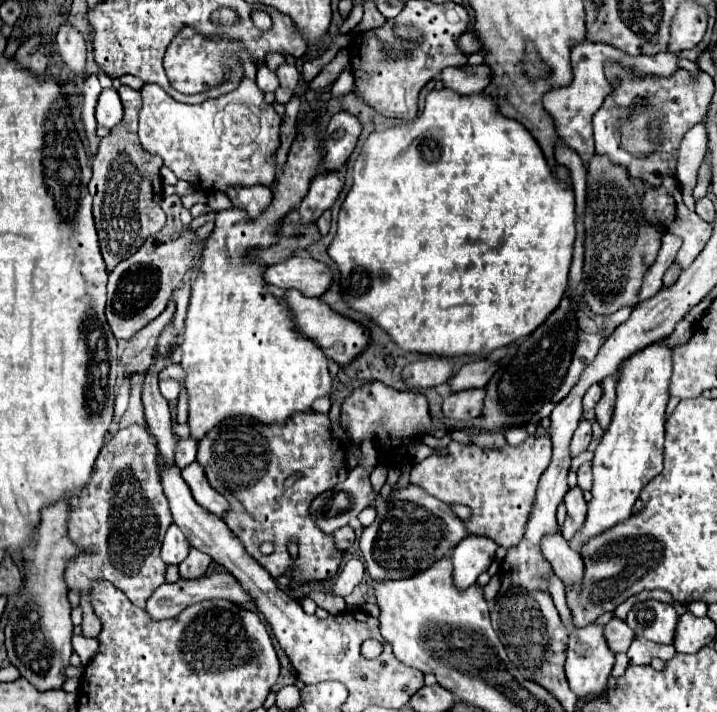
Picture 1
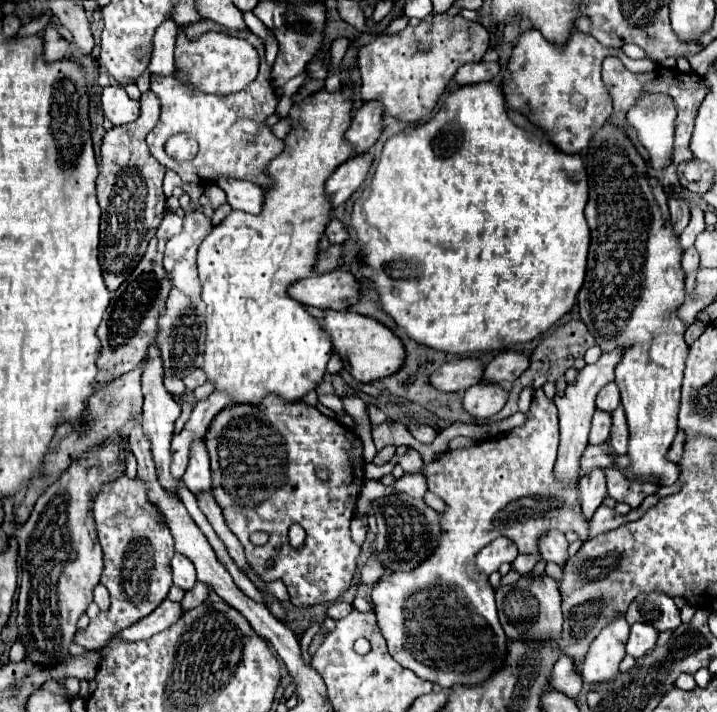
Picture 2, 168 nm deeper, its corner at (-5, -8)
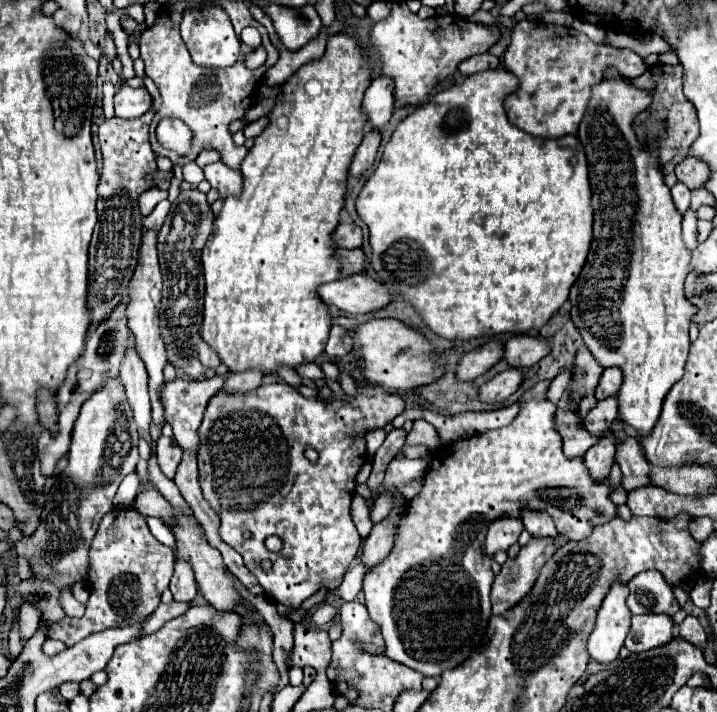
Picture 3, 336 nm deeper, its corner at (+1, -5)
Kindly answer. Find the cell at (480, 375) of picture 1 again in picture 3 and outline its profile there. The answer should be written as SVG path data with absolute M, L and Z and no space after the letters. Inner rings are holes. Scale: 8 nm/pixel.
M518 335L504 343L502 361L506 361L508 367L514 367L514 369L528 369L528 367L536 365L544 355L548 355L548 351L550 351L550 347L548 347L546 339Z

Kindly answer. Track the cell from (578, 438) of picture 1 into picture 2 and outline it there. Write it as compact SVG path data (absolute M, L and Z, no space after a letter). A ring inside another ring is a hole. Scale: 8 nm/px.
M596 410L592 416L592 430L590 430L590 444L604 444L610 436L612 416L610 412Z

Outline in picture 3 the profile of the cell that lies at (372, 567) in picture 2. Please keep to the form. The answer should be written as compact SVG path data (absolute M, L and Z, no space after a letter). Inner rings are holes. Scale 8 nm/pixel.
M386 519L378 525L372 527L368 539L362 545L362 555L360 555L360 563L366 569L376 567L380 561L384 561L388 557L388 553L392 551L392 543L394 543L394 535L396 535L396 527L392 527Z

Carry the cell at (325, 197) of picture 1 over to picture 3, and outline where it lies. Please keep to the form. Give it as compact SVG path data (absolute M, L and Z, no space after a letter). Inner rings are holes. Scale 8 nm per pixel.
M368 131L360 143L360 147L356 149L354 153L354 159L350 163L350 171L348 171L348 177L360 177L364 175L374 159L376 159L376 151L378 151L378 145L380 145L380 131Z

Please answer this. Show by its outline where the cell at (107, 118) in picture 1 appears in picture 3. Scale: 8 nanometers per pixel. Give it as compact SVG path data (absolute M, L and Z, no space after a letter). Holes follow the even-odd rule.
M122 87L114 95L114 109L116 117L120 119L136 119L142 113L148 111L148 105L152 103L152 97L148 95L146 89L132 89L132 87Z

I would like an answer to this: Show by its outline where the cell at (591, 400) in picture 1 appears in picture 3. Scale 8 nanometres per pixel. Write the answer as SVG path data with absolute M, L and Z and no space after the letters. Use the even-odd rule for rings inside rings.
M604 369L602 377L600 377L600 383L596 387L596 393L594 393L596 401L604 401L608 397L614 397L618 393L620 385L622 385L620 369Z

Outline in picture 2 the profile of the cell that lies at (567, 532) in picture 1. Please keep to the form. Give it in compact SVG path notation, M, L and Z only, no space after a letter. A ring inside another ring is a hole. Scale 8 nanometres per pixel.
M594 470L580 478L580 500L582 500L582 512L586 518L592 518L592 514L602 504L606 494L608 492L606 492L604 470Z

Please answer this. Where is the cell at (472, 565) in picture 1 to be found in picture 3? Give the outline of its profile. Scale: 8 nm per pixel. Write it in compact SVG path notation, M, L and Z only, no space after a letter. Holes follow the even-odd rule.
M502 517L502 519L494 521L488 529L488 535L486 535L484 553L492 559L498 551L508 551L508 547L518 541L522 531L524 531L524 527L522 527L520 519Z

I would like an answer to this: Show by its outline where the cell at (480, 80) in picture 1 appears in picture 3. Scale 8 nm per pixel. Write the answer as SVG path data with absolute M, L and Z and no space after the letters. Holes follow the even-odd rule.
M484 53L484 55L474 55L466 61L462 61L458 71L462 75L474 75L474 73L480 73L480 71L486 71L486 69L496 69L496 67L498 67L498 59L490 53Z

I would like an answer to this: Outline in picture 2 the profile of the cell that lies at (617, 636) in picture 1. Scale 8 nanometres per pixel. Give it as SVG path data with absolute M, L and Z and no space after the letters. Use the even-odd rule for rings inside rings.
M642 622L632 624L630 638L628 638L628 644L626 644L626 652L634 658L642 658L646 652L650 652L656 646L658 634L660 632L650 624L642 624Z

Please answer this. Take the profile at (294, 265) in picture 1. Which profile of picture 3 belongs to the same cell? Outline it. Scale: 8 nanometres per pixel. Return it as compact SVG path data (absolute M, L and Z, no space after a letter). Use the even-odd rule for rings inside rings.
M362 273L348 275L332 283L322 283L318 285L316 293L328 307L334 307L350 315L382 309L390 301L388 289Z

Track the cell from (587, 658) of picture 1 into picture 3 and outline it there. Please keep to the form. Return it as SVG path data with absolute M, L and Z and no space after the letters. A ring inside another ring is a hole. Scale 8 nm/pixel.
M616 581L598 611L596 627L588 639L588 655L602 665L612 663L618 657L630 631L632 613L626 607L626 597L628 587Z

